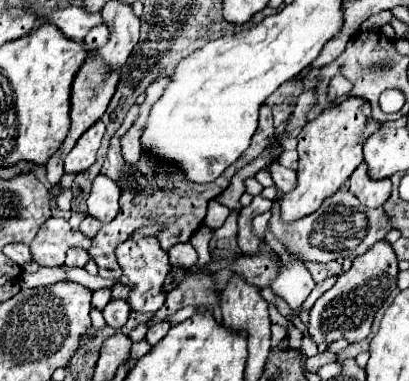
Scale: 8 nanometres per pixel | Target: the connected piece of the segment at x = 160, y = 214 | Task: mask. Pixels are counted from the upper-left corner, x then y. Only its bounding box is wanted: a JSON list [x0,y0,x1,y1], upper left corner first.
[88,103,274,279]

